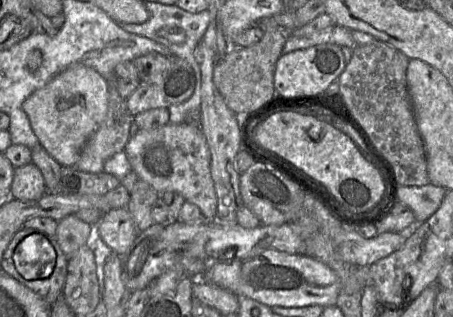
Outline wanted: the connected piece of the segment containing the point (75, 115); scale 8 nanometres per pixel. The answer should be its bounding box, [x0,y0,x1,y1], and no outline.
[23,65,107,167]

